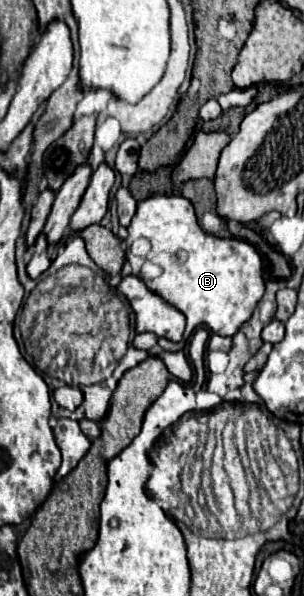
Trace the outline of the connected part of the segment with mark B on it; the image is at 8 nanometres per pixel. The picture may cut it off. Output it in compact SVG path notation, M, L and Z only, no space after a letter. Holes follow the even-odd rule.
M154 195L138 203L138 211L128 227L126 245L132 245L132 241L140 237L150 239L152 251L144 259L132 255L128 247L126 255L128 263L132 265L132 275L140 273L144 261L158 263L164 273L152 281L146 281L148 289L160 295L166 303L170 303L186 317L186 331L182 343L170 343L168 339L160 339L158 345L164 351L176 353L184 349L184 343L198 327L206 327L222 337L234 337L238 329L246 321L250 321L256 303L264 295L262 257L254 245L240 239L220 239L204 233L196 221L192 203L180 195ZM180 249L188 253L188 259L184 263L178 263L176 253Z

